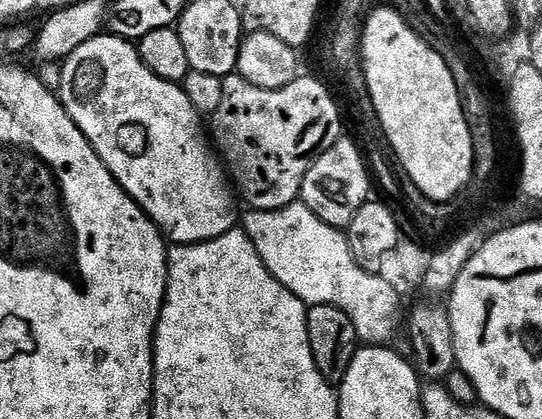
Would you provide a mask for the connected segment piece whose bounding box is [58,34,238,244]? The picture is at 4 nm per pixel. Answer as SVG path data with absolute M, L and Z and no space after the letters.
M111 34L95 36L94 38L90 38L90 42L82 42L82 46L78 46L78 50L74 50L68 55L68 59L63 61L61 68L64 69L60 72L60 88L58 87L60 103L64 105L64 109L68 111L70 118L78 126L78 130L82 130L82 134L88 139L90 146L94 146L98 158L102 158L102 162L108 167L113 178L124 187L126 194L130 194L130 198L134 198L137 206L156 223L156 227L164 233L165 237L172 244L197 244L198 242L206 242L210 238L218 238L222 234L229 232L230 229L237 227L237 197L234 195L234 188L230 183L229 173L226 171L221 157L214 151L213 145L206 135L205 125L204 128L200 125L202 116L191 105L181 85L166 82L162 78L158 78L158 74L154 74L148 69L146 62L142 62L139 47L133 41L123 40L120 36Z

